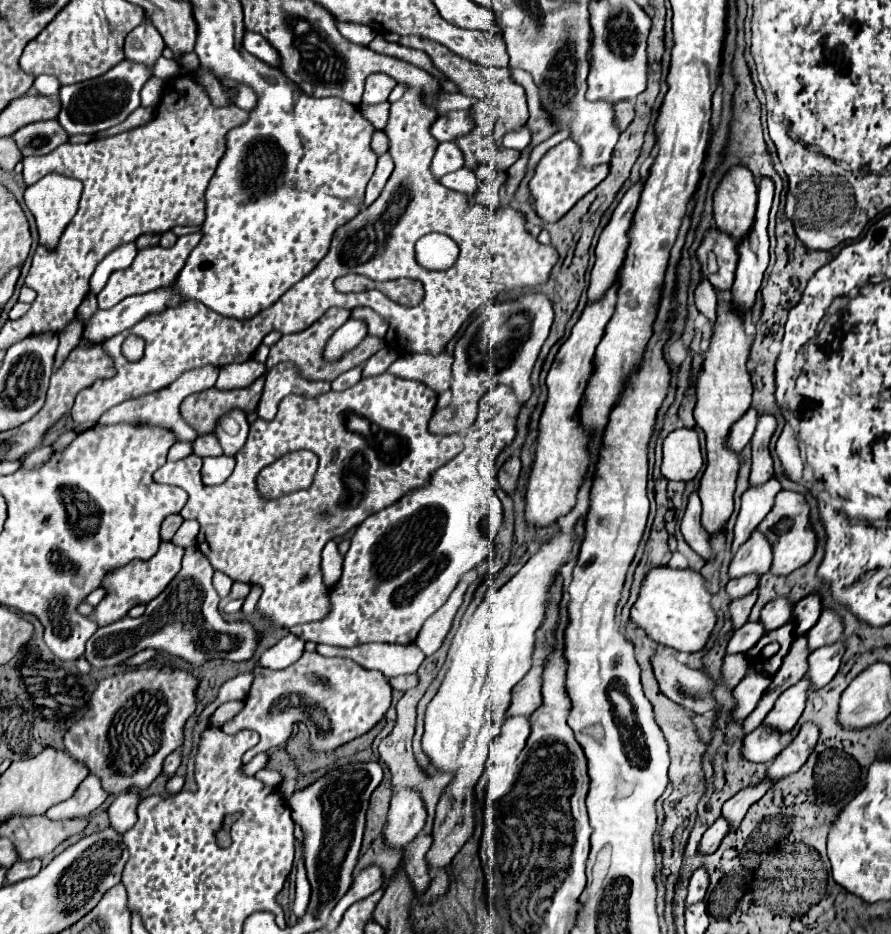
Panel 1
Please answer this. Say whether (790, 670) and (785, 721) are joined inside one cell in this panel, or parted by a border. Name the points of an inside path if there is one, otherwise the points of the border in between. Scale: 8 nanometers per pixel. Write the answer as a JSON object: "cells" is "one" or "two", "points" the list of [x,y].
{"cells":"two","points":[[763,725],[764,718],[768,715],[768,712],[772,711],[778,696],[805,677]]}

